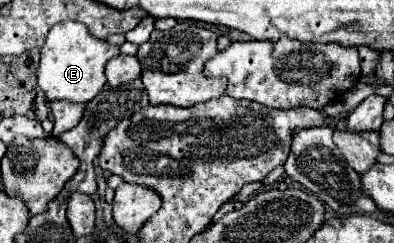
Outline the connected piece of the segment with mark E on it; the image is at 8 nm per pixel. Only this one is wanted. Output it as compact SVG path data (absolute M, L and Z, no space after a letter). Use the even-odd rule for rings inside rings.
M78 21L58 23L48 31L46 43L42 45L38 85L46 93L48 101L68 99L72 103L88 103L102 91L106 83L104 65L116 55L120 55L120 49L116 45L110 45L104 39L94 37L82 23Z

